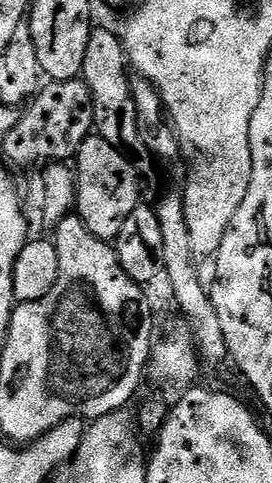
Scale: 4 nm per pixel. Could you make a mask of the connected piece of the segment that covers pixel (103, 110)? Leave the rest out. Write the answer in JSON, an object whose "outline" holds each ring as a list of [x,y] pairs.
{"outline":[[[94,27],[87,39],[87,55],[83,55],[80,80],[85,81],[91,91],[96,136],[107,139],[107,143],[122,151],[142,148],[135,101],[129,86],[130,73],[120,36],[114,30],[112,33],[109,29]]]}

